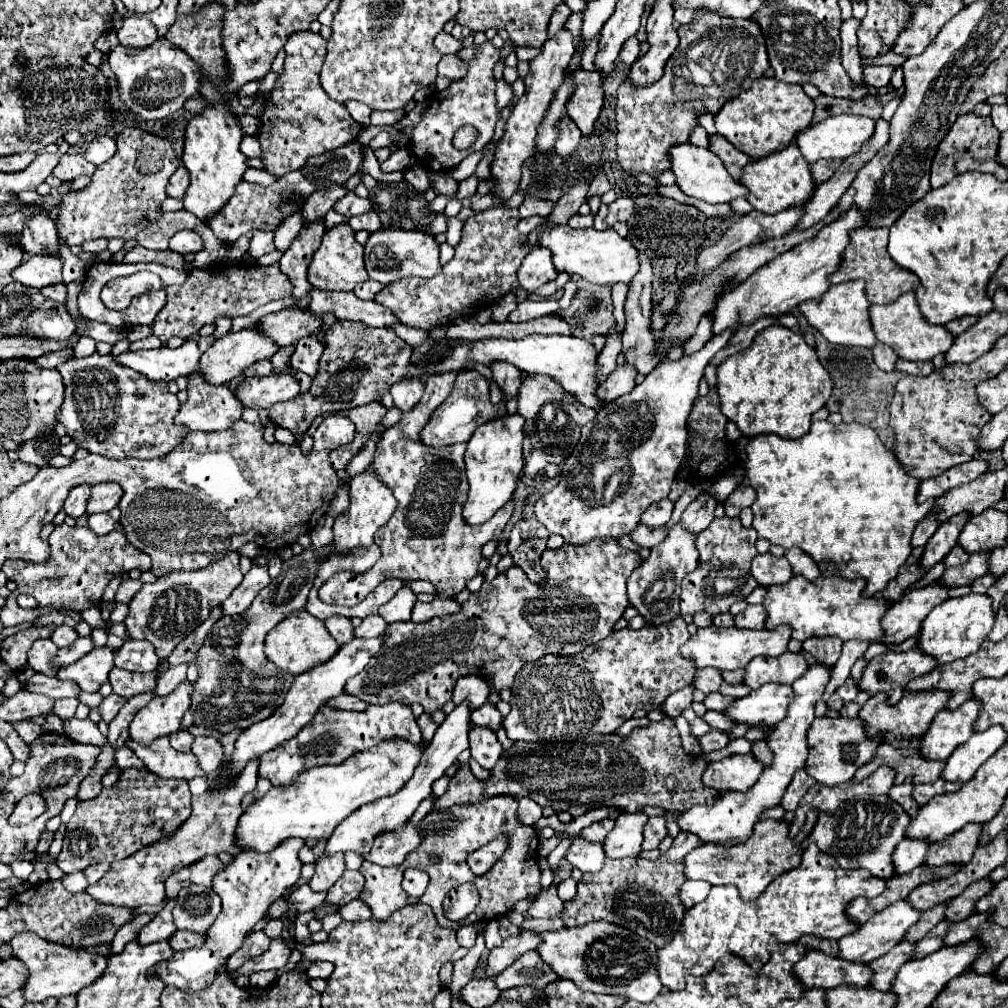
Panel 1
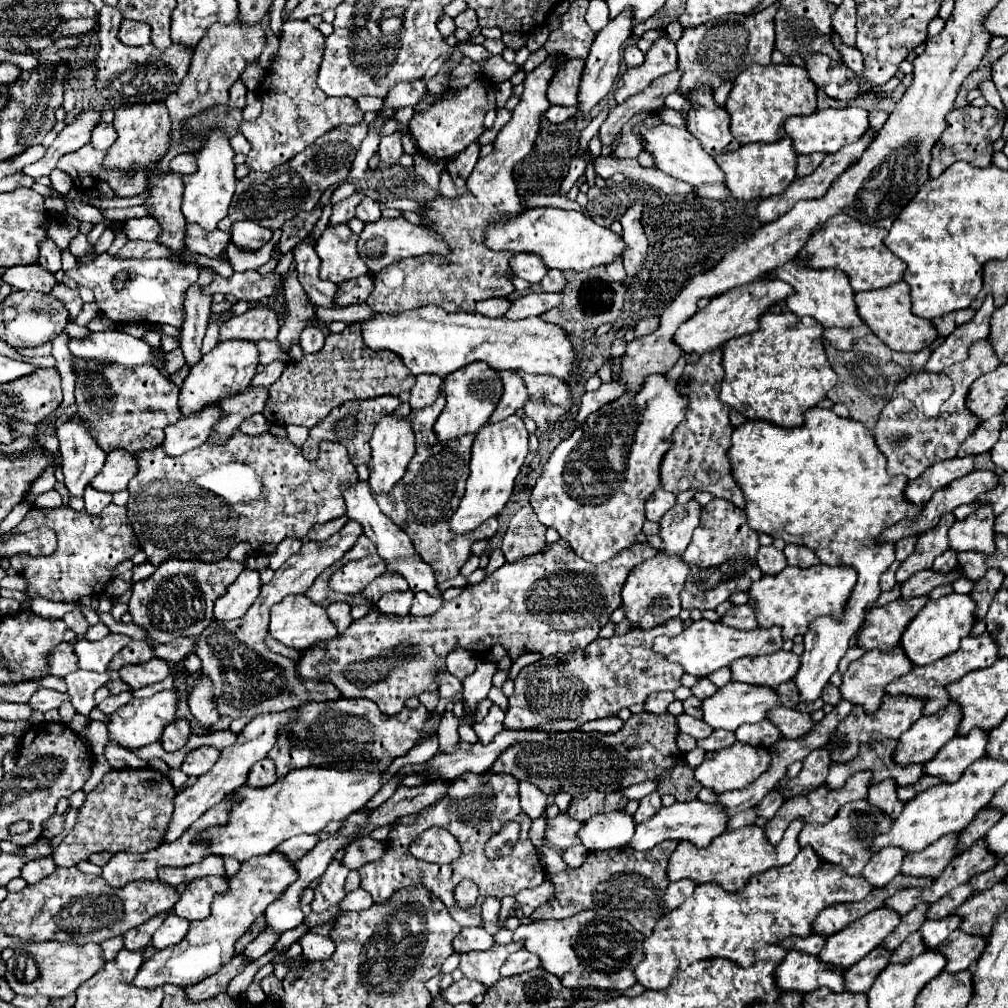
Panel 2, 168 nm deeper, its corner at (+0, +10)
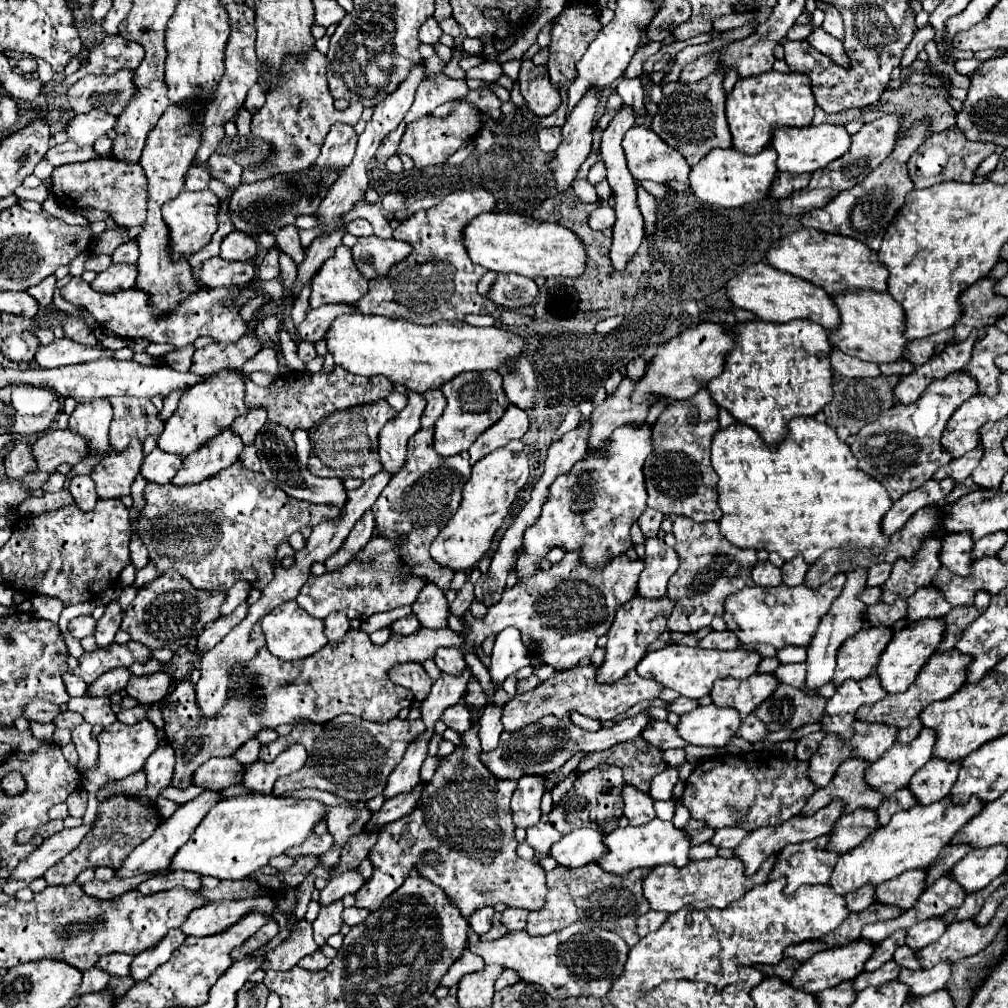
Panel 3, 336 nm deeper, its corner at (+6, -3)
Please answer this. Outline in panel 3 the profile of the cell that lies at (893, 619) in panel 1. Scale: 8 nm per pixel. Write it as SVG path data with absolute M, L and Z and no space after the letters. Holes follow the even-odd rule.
M869 626L845 640L841 644L841 650L837 650L837 670L833 676L833 684L841 686L845 680L867 678L889 640L891 628L885 626Z

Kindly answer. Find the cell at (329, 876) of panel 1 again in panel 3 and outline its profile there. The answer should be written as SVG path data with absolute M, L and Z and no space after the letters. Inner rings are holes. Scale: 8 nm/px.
M333 902L327 908L319 910L317 920L313 922L313 930L315 930L315 944L319 948L323 948L327 944L327 938L337 934L343 920L341 920L341 912L343 912L343 904L341 902Z

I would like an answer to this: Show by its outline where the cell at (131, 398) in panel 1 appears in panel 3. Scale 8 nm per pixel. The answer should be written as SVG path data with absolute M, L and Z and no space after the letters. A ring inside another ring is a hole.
M117 396L109 398L115 410L109 442L115 446L115 452L125 450L133 440L145 440L151 434L161 434L163 422L157 418L157 408L147 398L127 398Z

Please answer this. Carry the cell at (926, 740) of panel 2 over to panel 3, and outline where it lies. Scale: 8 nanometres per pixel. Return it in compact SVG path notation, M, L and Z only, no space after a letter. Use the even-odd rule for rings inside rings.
M921 730L911 744L893 744L881 760L865 770L865 784L883 796L891 796L899 788L907 788L911 776L931 758L935 738L933 730Z

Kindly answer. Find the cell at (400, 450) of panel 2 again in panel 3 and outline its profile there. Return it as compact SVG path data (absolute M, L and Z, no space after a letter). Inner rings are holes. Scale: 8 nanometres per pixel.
M407 392L407 406L391 418L379 434L379 456L383 468L395 474L407 456L407 440L419 430L419 418L425 408L423 394Z

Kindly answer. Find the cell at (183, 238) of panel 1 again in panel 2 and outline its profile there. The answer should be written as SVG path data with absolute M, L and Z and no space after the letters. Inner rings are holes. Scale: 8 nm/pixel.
M187 223L187 249L191 253L203 253L207 257L219 257L231 241L231 235L225 231L215 229L213 233L207 233L205 229L199 229L199 225Z

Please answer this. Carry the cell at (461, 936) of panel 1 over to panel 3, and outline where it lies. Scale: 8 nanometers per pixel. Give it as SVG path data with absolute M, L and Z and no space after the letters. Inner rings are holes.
M465 950L463 956L461 956L461 958L449 968L449 972L441 978L441 986L447 986L447 988L457 986L465 974L473 974L473 972L479 972L479 970L483 970L483 968L485 968L483 958L477 956L477 954L473 954L473 952L469 952L469 950Z

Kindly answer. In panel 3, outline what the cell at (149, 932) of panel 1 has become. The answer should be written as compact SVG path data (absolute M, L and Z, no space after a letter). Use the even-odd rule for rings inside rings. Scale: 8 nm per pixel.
M111 954L111 956L101 958L97 962L97 968L105 970L111 976L127 976L131 960L133 960L133 956L127 956L127 954Z

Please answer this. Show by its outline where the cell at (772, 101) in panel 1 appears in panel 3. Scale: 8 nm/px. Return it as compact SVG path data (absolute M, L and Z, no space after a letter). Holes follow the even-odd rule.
M765 72L753 78L739 78L727 96L727 122L733 136L733 148L743 154L759 154L771 142L773 130L781 126L809 126L813 120L815 96L809 76L799 72Z

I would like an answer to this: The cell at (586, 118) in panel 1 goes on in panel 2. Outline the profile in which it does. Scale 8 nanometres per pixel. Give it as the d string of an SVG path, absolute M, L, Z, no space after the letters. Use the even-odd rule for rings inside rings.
M571 59L563 67L559 67L547 89L547 99L553 105L565 105L577 109L575 101L579 93L579 81L583 75L583 65L585 65L583 59Z

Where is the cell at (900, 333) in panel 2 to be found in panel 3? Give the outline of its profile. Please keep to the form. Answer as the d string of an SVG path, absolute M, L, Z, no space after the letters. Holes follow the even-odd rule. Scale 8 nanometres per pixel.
M865 290L865 294L837 294L833 302L837 304L841 314L839 328L829 332L829 340L833 346L849 356L875 364L895 362L903 356L907 344L907 338L903 336L905 314L901 310L901 304L897 304L891 294L869 294L869 290Z

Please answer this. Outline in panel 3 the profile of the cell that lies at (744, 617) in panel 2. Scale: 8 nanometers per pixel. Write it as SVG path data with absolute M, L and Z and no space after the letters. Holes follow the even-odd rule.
M731 630L725 632L709 632L703 640L699 640L699 648L715 648L715 650L735 650L739 646L737 636Z

